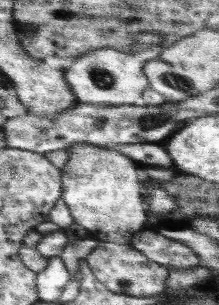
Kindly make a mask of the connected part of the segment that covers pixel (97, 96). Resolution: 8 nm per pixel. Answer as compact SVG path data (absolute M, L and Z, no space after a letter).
M140 31L136 43L130 50L132 54L122 53L112 48L101 48L78 57L63 70L64 78L72 90L76 101L95 105L134 104L150 86L142 66L162 52L162 33Z

